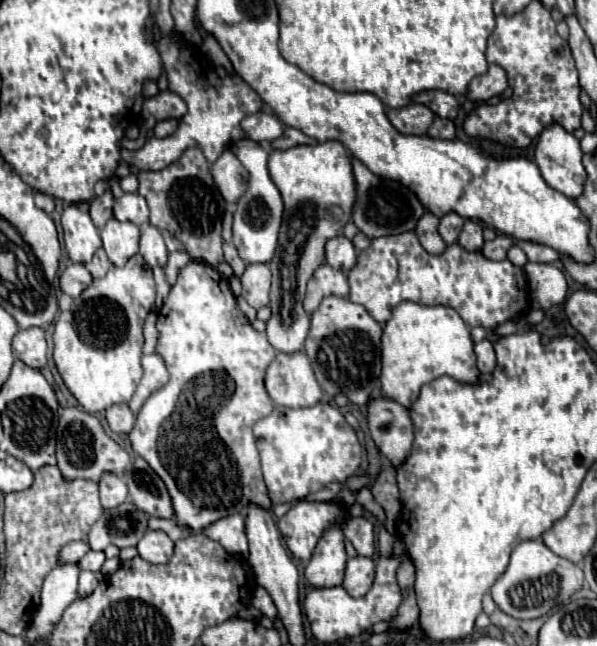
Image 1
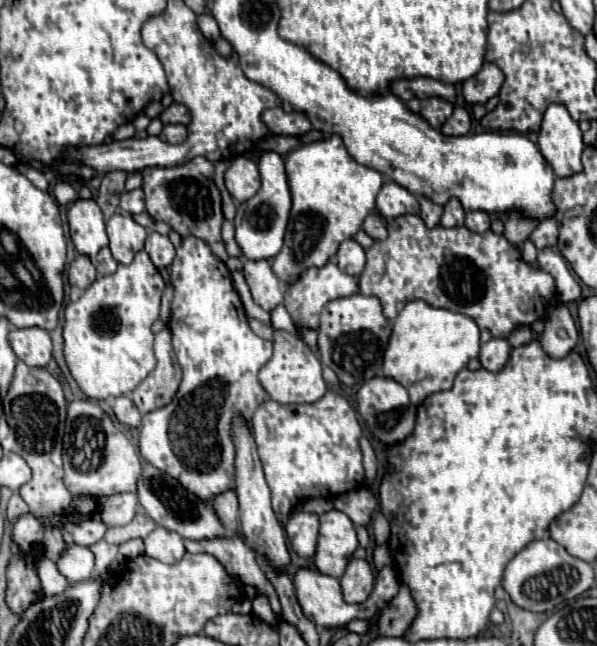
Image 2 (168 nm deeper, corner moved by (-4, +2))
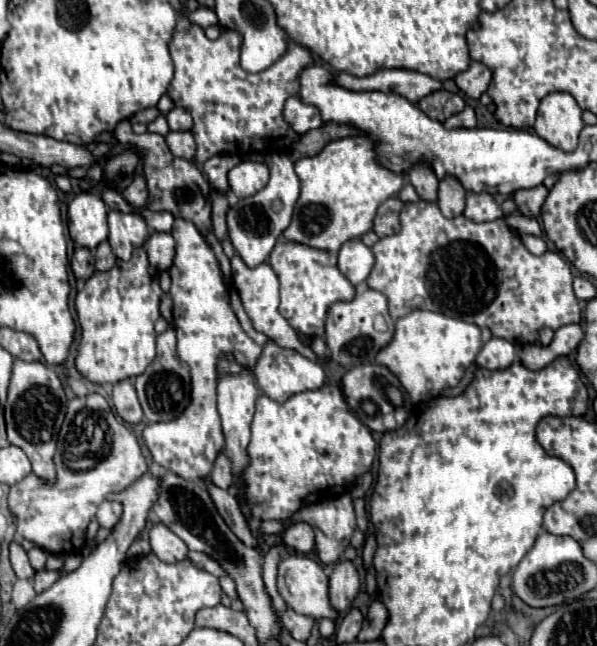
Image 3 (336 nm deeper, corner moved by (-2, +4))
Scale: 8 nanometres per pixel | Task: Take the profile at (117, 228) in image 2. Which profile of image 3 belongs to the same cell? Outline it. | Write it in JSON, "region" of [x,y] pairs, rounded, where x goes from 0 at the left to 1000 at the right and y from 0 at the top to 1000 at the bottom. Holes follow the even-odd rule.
{"region":[[[183,328],[183,378],[199,402],[216,402],[223,384],[246,372],[246,347],[229,331]]]}

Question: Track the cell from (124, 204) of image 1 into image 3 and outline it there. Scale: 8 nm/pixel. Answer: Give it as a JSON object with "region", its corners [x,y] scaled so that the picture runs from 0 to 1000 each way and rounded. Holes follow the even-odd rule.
{"region":[[[229,272],[229,276],[223,279],[223,285],[219,285],[213,294],[206,294],[206,307],[209,307],[219,319],[226,319],[226,322],[240,322],[240,319],[246,316],[250,300],[246,300],[246,288],[243,288],[240,272]]]}

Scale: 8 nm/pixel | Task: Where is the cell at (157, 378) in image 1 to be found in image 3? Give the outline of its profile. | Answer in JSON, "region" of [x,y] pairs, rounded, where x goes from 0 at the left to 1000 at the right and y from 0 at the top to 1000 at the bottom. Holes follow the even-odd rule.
{"region":[[[283,505],[273,517],[263,520],[263,551],[250,570],[226,585],[226,604],[240,632],[246,653],[276,653],[290,650],[317,625],[317,567],[300,557],[293,542],[293,511]]]}

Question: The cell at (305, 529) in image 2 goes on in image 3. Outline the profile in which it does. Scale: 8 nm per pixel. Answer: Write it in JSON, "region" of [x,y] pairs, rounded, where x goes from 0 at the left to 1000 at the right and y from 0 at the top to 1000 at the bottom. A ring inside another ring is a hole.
{"region":[[[494,808],[474,824],[474,839],[484,848],[494,848],[501,858],[518,858],[528,845],[524,817],[514,808]]]}

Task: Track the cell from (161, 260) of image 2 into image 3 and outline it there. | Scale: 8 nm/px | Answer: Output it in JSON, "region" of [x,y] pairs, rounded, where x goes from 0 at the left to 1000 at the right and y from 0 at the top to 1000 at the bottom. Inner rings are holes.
{"region":[[[256,359],[243,375],[243,387],[250,393],[250,409],[260,418],[283,418],[293,396],[293,372],[286,362]]]}

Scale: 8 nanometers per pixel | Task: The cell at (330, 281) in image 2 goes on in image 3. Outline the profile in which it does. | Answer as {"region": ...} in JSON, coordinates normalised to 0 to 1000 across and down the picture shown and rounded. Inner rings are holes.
{"region":[[[474,372],[461,378],[451,396],[451,409],[471,437],[467,483],[484,495],[497,517],[511,517],[518,523],[541,523],[548,477],[564,464],[588,464],[595,458],[595,446],[568,421],[564,393],[558,390],[538,390],[528,384],[511,384],[508,378],[484,378],[481,372]]]}

